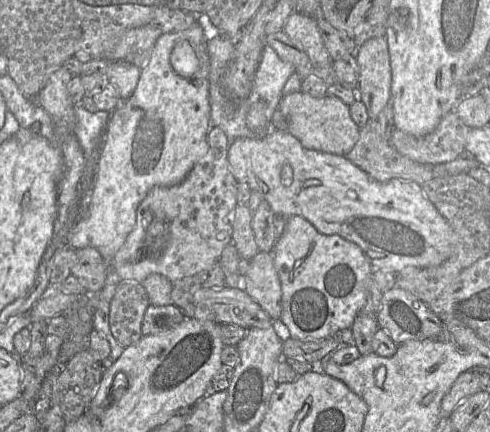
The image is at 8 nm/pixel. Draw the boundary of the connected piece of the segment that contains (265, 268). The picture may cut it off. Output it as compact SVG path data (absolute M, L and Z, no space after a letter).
M259 251L250 260L249 269L242 281L244 291L274 321L273 326L279 329L281 339L284 341L291 338L288 337L288 331L280 319L282 292L272 253Z

